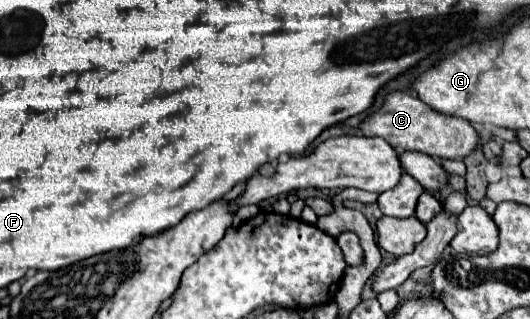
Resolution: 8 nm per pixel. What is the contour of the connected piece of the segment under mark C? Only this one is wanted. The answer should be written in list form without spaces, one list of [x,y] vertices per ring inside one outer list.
[[[406,92],[388,94],[384,108],[380,112],[374,112],[370,118],[366,118],[360,124],[360,130],[364,132],[364,136],[384,138],[394,148],[424,152],[428,156],[450,158],[450,160],[462,160],[470,156],[480,144],[480,134],[474,130],[474,126],[468,120],[460,120],[456,116],[444,116],[428,108],[428,104],[424,104],[420,98],[414,98]]]

